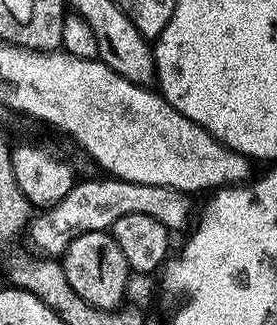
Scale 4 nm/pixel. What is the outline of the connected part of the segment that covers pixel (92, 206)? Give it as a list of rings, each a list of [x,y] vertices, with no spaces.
[[[108,175],[100,176],[91,181],[78,180],[71,187],[71,191],[67,191],[67,195],[59,199],[59,203],[55,203],[49,209],[40,210],[32,218],[27,229],[27,238],[29,237],[30,243],[38,249],[36,252],[42,258],[60,258],[67,251],[71,239],[87,231],[112,230],[115,219],[121,219],[123,215],[146,213],[151,215],[151,219],[159,219],[159,223],[166,225],[170,231],[177,231],[185,224],[190,224],[190,198],[177,189],[147,183],[131,183]]]

